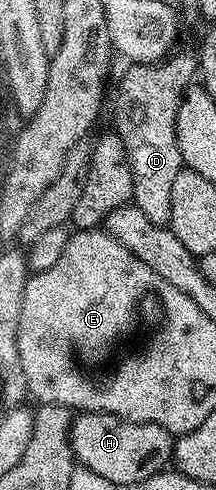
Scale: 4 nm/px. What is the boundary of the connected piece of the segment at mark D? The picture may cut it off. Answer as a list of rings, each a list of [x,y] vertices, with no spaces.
[[[177,49],[159,63],[135,63],[126,68],[117,83],[113,115],[117,118],[115,133],[123,141],[123,149],[127,149],[127,161],[131,165],[131,203],[143,209],[148,220],[164,227],[171,217],[171,185],[183,169],[175,121],[181,96],[198,74],[199,59],[194,52],[192,55],[189,51]]]

